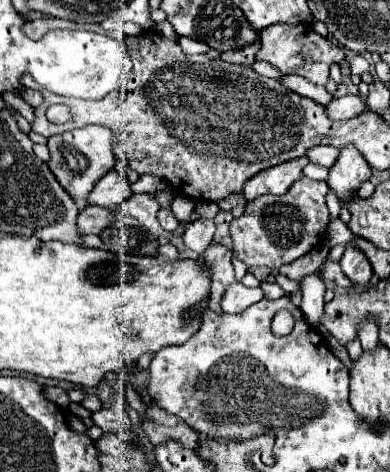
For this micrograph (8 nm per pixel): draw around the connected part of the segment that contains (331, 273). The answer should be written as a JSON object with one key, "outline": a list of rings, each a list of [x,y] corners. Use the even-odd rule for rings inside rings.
{"outline":[[[325,262],[325,270],[323,270],[323,278],[329,280],[329,282],[335,282],[337,286],[343,286],[343,288],[351,288],[353,282],[347,282],[347,276],[341,272],[341,266],[337,262]]]}

